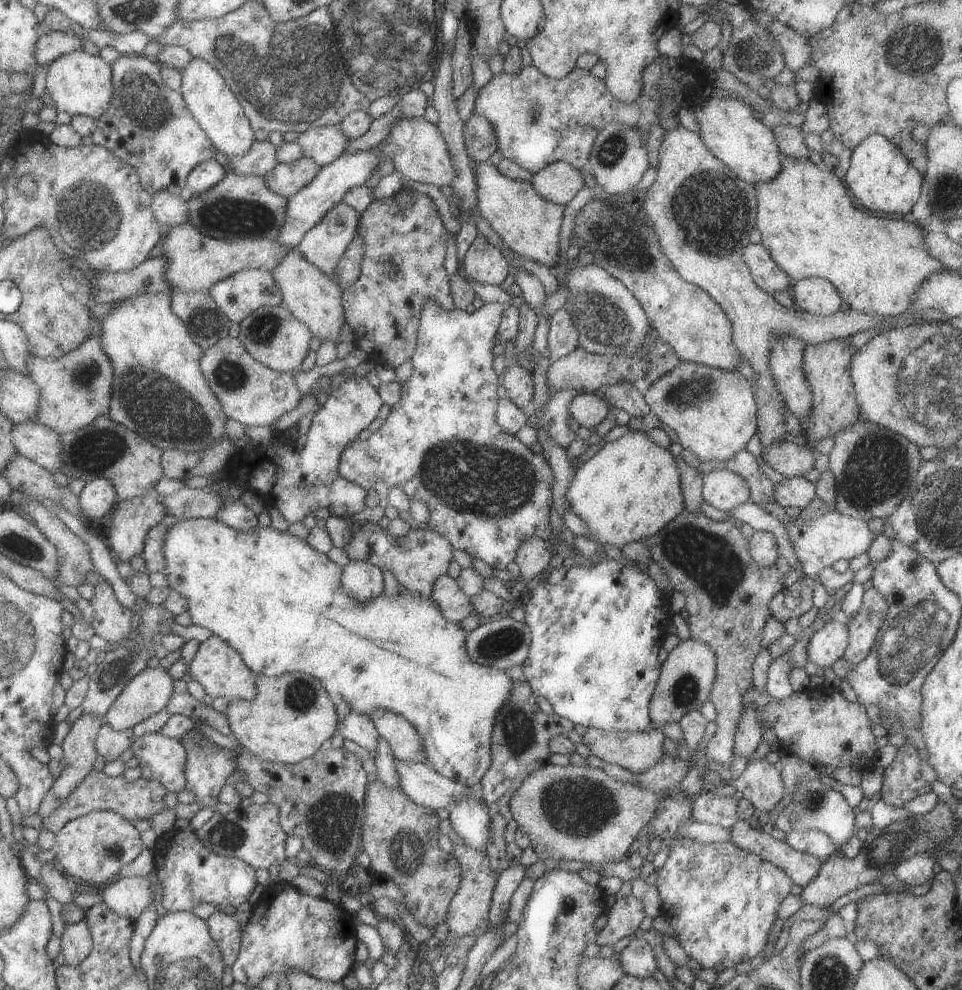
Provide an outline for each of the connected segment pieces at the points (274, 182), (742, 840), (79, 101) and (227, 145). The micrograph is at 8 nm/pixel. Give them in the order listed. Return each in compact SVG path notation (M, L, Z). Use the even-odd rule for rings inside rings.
M304 156L291 164L280 163L264 178L274 193L290 198L310 185L321 168L313 159Z
M738 820L730 830L733 844L776 865L795 886L804 889L821 872L823 860L791 848L784 840L774 839L763 832L762 828L752 828L748 821Z
M85 51L72 52L60 56L49 64L46 90L56 104L58 112L71 115L83 115L96 120L109 110L113 100L113 71L99 55L90 55Z
M194 58L187 68L182 70L182 74L180 94L207 138L210 138L218 151L228 157L245 156L256 141L255 131L251 128L251 123L238 98L231 92L218 70L215 70L208 62Z

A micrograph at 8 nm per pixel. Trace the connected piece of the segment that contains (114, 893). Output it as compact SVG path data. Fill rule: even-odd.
M147 877L118 878L101 893L103 903L113 912L134 922L157 899Z

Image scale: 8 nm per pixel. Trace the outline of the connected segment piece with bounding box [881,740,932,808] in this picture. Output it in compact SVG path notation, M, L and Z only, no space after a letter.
M907 740L904 746L898 747L894 762L884 770L881 799L886 804L903 808L906 801L930 793L931 784L922 778L920 769L919 752L910 744L910 740Z

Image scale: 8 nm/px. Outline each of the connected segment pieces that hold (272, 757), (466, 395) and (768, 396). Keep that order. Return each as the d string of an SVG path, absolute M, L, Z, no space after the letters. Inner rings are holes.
M300 672L287 673L280 677L258 675L256 680L257 696L252 701L230 700L227 718L236 740L252 755L270 763L296 765L303 759L314 757L318 750L327 744L338 732L338 714L330 696L326 694L322 682Z
M432 298L426 299L419 319L417 346L410 359L413 363L413 374L409 380L402 384L400 402L391 407L391 414L388 419L383 422L376 433L372 433L370 438L365 441L362 441L362 439L351 441L342 452L339 463L339 474L348 481L362 486L366 491L376 487L376 484L381 479L386 483L389 490L394 486L398 486L401 490L404 490L404 493L411 500L424 502L430 509L430 520L427 523L429 529L446 536L454 551L466 551L470 557L484 561L488 567L492 567L494 570L507 570L507 566L515 562L518 550L526 538L537 537L546 541L553 539L550 514L555 500L555 474L552 473L552 468L548 465L546 458L542 454L534 454L531 448L525 446L516 435L510 435L508 432L501 430L497 422L497 409L500 400L497 396L497 389L502 383L494 371L493 361L495 357L493 348L495 347L495 336L498 334L499 325L506 308L508 306L504 304L484 303L473 314L468 314L468 312L461 309L445 310L438 305L436 300Z
M682 125L667 132L659 154L660 163L657 167L657 178L648 189L646 202L644 202L646 214L650 216L648 223L658 236L660 249L670 260L678 275L684 281L700 286L700 289L703 289L724 310L726 317L730 320L734 345L738 353L754 369L754 378L750 382L755 404L757 405L757 434L763 448L782 443L787 433L784 414L785 402L780 396L777 383L774 381L769 368L769 355L775 339L793 337L803 341L806 345L818 345L835 339L851 338L853 335L877 325L882 325L886 330L888 326L893 326L893 328L904 327L912 323L922 324L927 322L920 318L911 321L911 318L908 317L910 316L910 310L894 317L880 317L852 310L821 316L809 314L795 307L791 309L784 308L772 295L768 295L755 284L750 268L744 261L744 250L750 244L751 232L756 227L756 208L758 208L756 188L752 184L738 179L737 175L728 166L725 166L710 152L704 145L700 135L686 130Z

